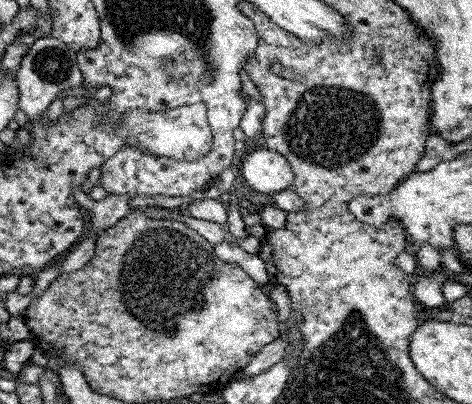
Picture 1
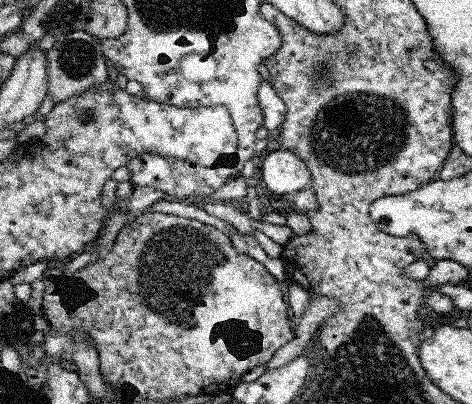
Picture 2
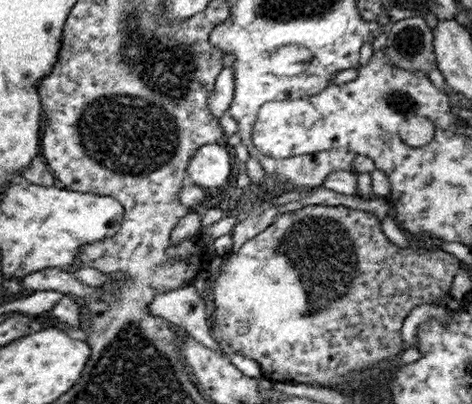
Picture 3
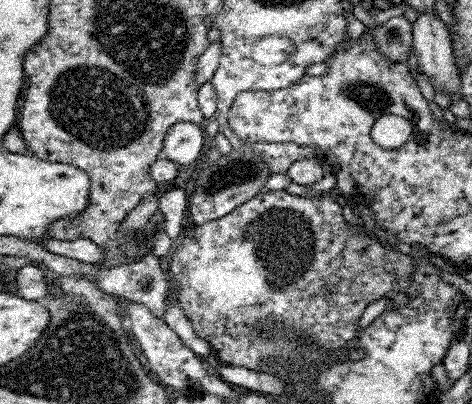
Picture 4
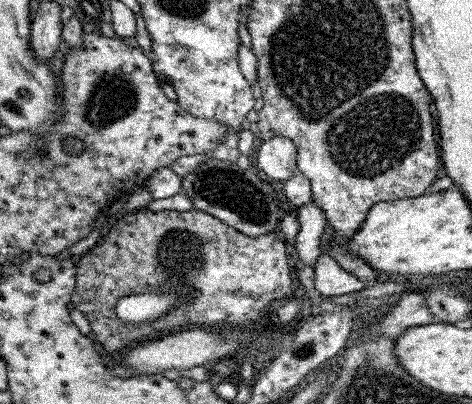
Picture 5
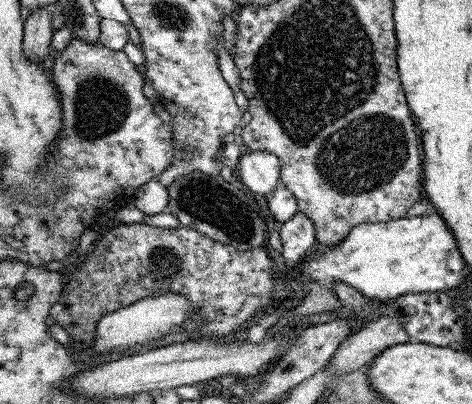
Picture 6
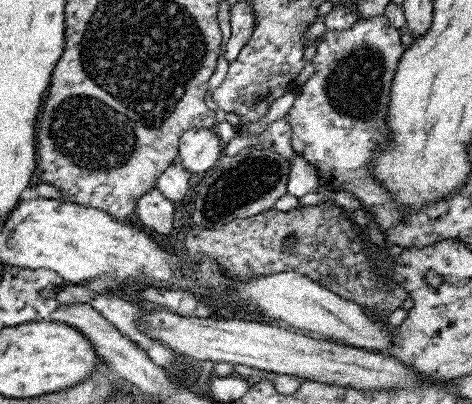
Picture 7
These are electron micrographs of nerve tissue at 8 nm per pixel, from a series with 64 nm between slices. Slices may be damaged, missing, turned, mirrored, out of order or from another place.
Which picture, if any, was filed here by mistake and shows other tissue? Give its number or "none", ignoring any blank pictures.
none

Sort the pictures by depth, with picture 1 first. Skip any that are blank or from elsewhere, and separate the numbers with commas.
1, 2, 3, 4, 5, 6, 7

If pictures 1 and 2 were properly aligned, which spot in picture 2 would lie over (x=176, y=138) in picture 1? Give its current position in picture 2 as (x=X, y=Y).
(x=198, y=137)

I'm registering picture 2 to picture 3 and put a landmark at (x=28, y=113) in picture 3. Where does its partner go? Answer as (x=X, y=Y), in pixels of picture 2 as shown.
(x=461, y=107)

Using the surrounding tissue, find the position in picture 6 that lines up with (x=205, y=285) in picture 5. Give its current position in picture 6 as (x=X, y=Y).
(x=188, y=302)

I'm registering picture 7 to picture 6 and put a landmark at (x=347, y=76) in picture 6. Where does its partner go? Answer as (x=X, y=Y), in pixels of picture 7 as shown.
(x=111, y=57)

